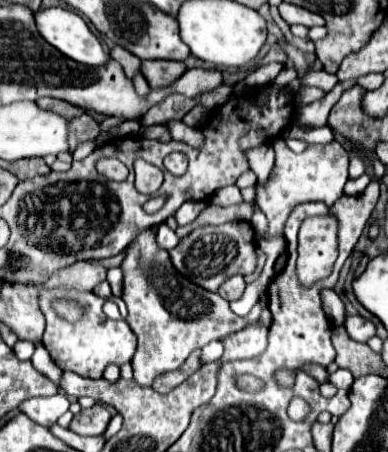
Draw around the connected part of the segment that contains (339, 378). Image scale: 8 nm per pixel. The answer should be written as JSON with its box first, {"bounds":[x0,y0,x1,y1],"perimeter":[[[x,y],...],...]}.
{"bounds":[330,370,354,390],"perimeter":[[[336,370],[334,374],[330,374],[330,382],[336,386],[336,388],[342,388],[342,390],[350,390],[352,382],[354,382],[354,376],[348,372],[348,370]]]}

